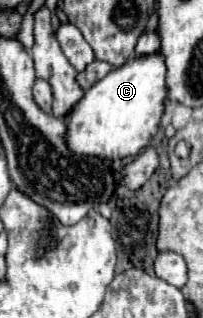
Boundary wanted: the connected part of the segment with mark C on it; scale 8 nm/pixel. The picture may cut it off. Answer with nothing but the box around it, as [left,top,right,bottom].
[65,54,165,160]

